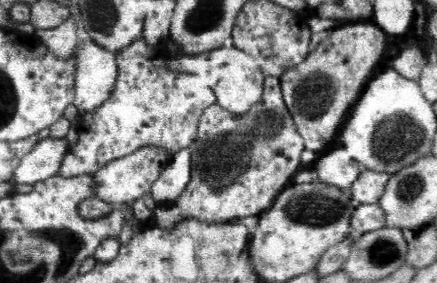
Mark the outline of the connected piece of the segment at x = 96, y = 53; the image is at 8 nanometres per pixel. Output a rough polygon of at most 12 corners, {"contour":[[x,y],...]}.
{"contour":[[79,28],[77,119],[105,103],[118,75],[114,53]]}

